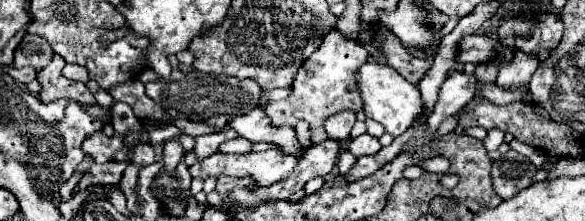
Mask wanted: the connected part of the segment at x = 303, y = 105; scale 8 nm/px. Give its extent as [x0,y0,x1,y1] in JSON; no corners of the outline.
[265,28,369,144]

